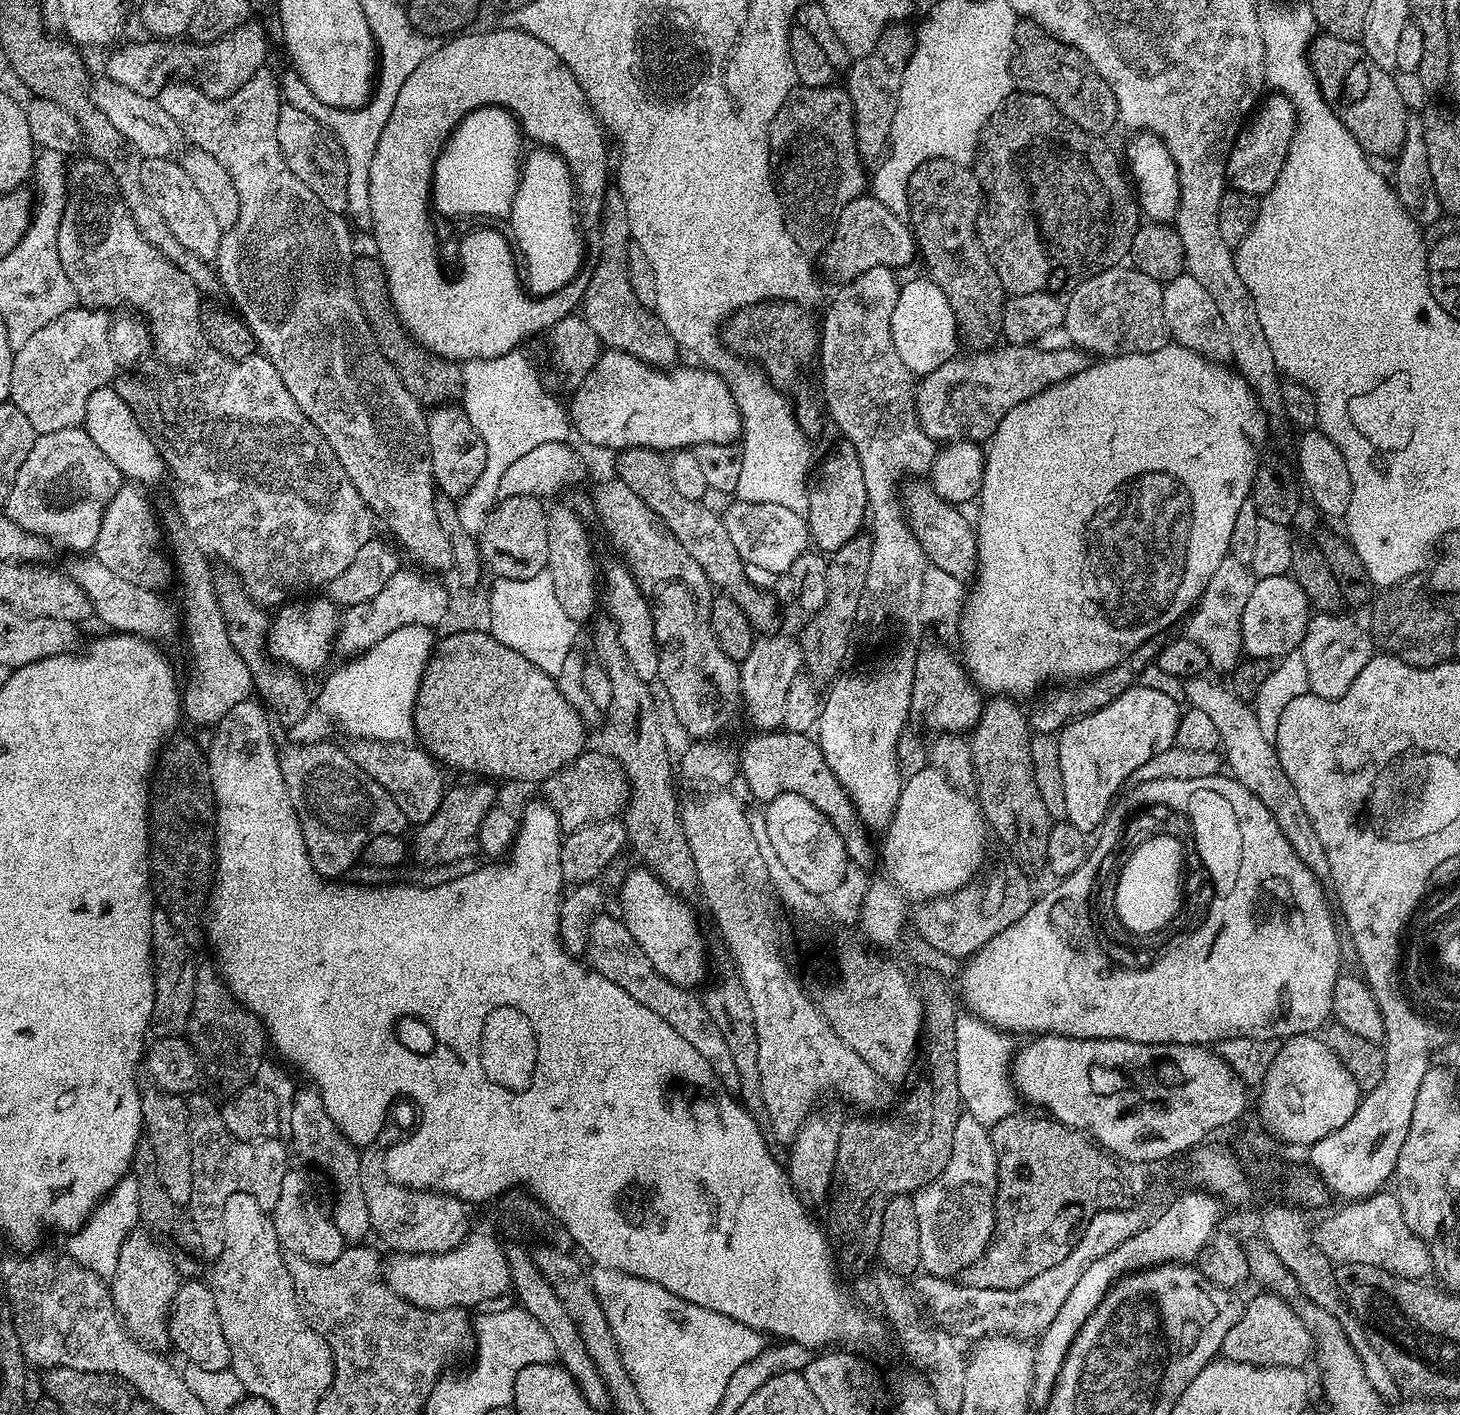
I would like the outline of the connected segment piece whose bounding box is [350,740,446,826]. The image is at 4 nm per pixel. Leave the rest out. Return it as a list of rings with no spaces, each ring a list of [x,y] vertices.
[[[369,740],[353,744],[356,745],[350,748],[350,755],[356,765],[396,799],[405,821],[412,826],[425,824],[444,801],[446,783],[444,784],[445,773],[441,765],[422,748],[418,746],[408,748],[412,746],[407,743],[383,744],[381,740]]]

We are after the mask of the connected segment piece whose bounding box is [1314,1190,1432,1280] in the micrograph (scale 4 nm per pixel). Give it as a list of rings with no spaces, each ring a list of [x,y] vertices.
[[[1381,1190],[1375,1192],[1374,1202],[1378,1208],[1382,1208],[1382,1246],[1362,1246],[1358,1242],[1358,1228],[1352,1228],[1354,1224],[1348,1224],[1348,1211],[1341,1207],[1340,1218],[1335,1220],[1329,1215],[1324,1218],[1314,1232],[1316,1245],[1325,1252],[1333,1262],[1349,1264],[1350,1262],[1362,1262],[1370,1266],[1378,1266],[1395,1276],[1401,1276],[1407,1280],[1424,1280],[1432,1272],[1432,1259],[1430,1250],[1420,1241],[1406,1226],[1406,1218],[1402,1218],[1402,1206],[1396,1201],[1391,1191]]]

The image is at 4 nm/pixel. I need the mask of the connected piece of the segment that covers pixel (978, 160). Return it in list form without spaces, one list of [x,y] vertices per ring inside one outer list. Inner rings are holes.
[[[1017,91],[1009,96],[1004,101],[1004,105],[984,124],[984,128],[980,131],[980,142],[976,146],[974,161],[974,171],[976,177],[980,179],[982,204],[986,209],[980,217],[980,241],[990,262],[996,267],[998,278],[1008,296],[1060,290],[1056,288],[1071,290],[1077,288],[1082,281],[1094,278],[1094,274],[1102,274],[1106,270],[1125,263],[1126,257],[1132,251],[1134,234],[1142,223],[1142,216],[1138,211],[1138,204],[1134,199],[1129,177],[1122,167],[1122,160],[1120,162],[1119,158],[1112,153],[1112,148],[1106,141],[1107,139],[1096,136],[1093,132],[1082,130],[1082,126],[1070,122],[1070,118],[1066,118],[1066,114],[1062,114],[1062,110],[1058,110],[1058,106],[1054,106],[1054,102],[1050,102],[1038,94],[1022,91]]]

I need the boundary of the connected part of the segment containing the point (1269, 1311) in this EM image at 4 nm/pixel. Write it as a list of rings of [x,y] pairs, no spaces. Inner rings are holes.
[[[1261,1291],[1261,1296],[1256,1296],[1252,1301],[1243,1305],[1238,1322],[1234,1322],[1232,1329],[1222,1338],[1220,1356],[1234,1362],[1246,1362],[1250,1366],[1270,1366],[1271,1368],[1304,1368],[1307,1360],[1314,1356],[1314,1341],[1312,1331],[1304,1325],[1299,1311],[1288,1305],[1289,1301],[1279,1294],[1271,1291]]]

